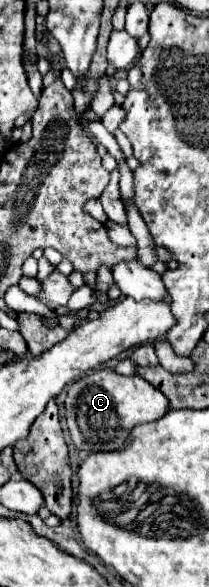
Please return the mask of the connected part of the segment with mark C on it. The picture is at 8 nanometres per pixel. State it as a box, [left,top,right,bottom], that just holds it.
[64,370,168,452]

